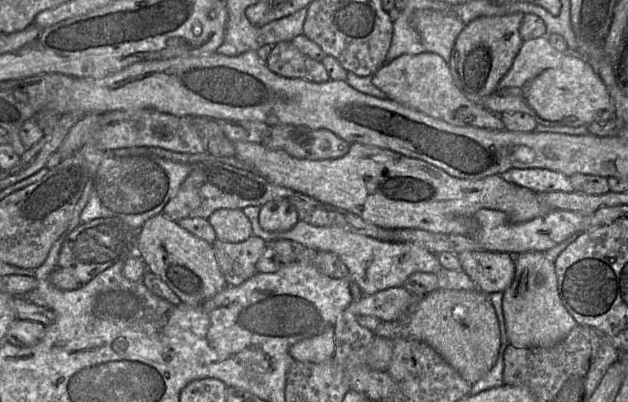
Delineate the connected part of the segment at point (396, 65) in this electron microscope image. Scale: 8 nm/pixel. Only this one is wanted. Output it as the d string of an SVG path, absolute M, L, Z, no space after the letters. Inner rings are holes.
M431 52L403 54L390 63L381 65L371 76L371 81L375 87L385 93L386 99L452 126L504 129L500 115L475 104L462 94L453 81L447 62L438 54Z

